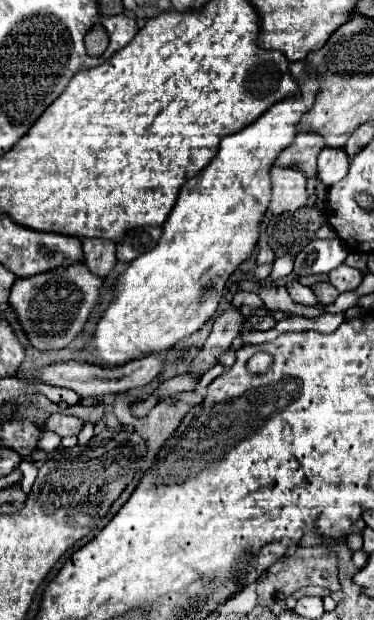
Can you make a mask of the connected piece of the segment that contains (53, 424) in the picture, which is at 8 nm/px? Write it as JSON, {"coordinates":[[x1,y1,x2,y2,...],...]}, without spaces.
{"coordinates":[[54,414,46,420,46,430,52,430,60,436,78,436,78,432,84,428,84,420,76,418,76,416,70,416,70,414]]}

